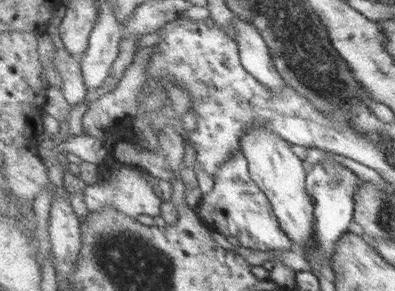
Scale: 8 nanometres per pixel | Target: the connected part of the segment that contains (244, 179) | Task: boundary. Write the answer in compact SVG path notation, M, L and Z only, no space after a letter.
M242 146L218 170L215 186L211 192L203 195L195 210L209 228L224 236L239 238L242 246L246 248L263 251L295 250L294 242L281 226L268 195L253 181L248 157L244 154Z

